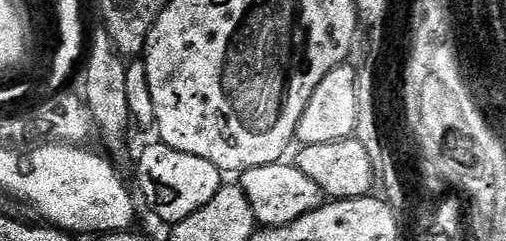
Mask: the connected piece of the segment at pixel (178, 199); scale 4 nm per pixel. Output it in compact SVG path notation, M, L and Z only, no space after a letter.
M161 141L154 142L139 155L139 168L135 171L139 178L138 194L141 199L143 194L144 201L151 206L151 211L157 218L164 219L167 225L174 225L185 221L189 213L197 213L197 209L209 205L209 201L213 201L213 197L217 197L217 193L224 187L225 175L217 169L217 165L205 161L205 157L193 157L193 153L181 153L181 149L173 149Z

